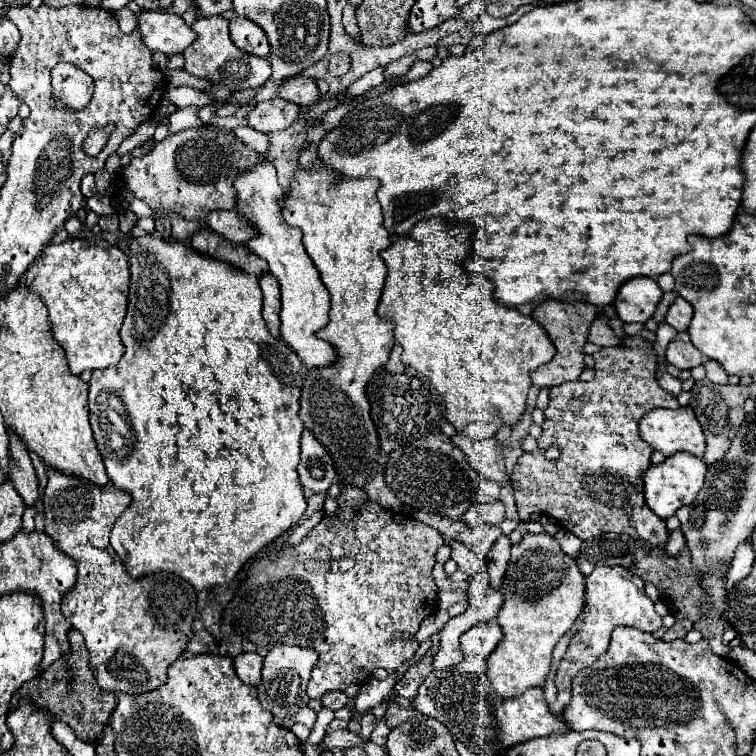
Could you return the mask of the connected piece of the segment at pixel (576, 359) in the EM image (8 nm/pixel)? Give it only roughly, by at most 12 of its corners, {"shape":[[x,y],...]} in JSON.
{"shape":[[543,301],[531,315],[557,353],[533,373],[551,389],[579,379],[597,307]]}

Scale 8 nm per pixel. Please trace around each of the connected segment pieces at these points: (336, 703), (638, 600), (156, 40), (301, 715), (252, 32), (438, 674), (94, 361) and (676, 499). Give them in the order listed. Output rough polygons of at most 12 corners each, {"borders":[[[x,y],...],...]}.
{"borders":[[[342,691],[325,693],[324,707],[335,712],[347,704]],[[623,567],[587,577],[581,629],[559,665],[553,711],[571,681],[609,647],[615,627],[643,633],[663,623],[643,579]],[[141,9],[143,43],[165,55],[183,53],[195,39],[169,11]],[[311,707],[295,715],[295,721],[313,729],[317,713]],[[231,19],[233,43],[241,51],[269,57],[261,27]],[[487,661],[431,671],[415,709],[475,753],[569,733],[543,689],[495,699]],[[51,243],[23,285],[69,371],[117,365],[129,257]],[[675,453],[643,475],[645,503],[661,519],[691,505],[707,465]]]}

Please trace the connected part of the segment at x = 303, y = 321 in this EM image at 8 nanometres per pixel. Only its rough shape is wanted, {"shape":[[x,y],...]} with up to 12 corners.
{"shape":[[275,165],[233,181],[245,243],[281,285],[281,337],[311,367],[335,351],[329,291],[301,229],[283,219]]}

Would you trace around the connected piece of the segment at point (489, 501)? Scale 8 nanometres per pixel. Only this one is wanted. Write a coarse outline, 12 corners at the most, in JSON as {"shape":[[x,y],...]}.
{"shape":[[479,495],[463,521],[501,525],[505,505]]}

